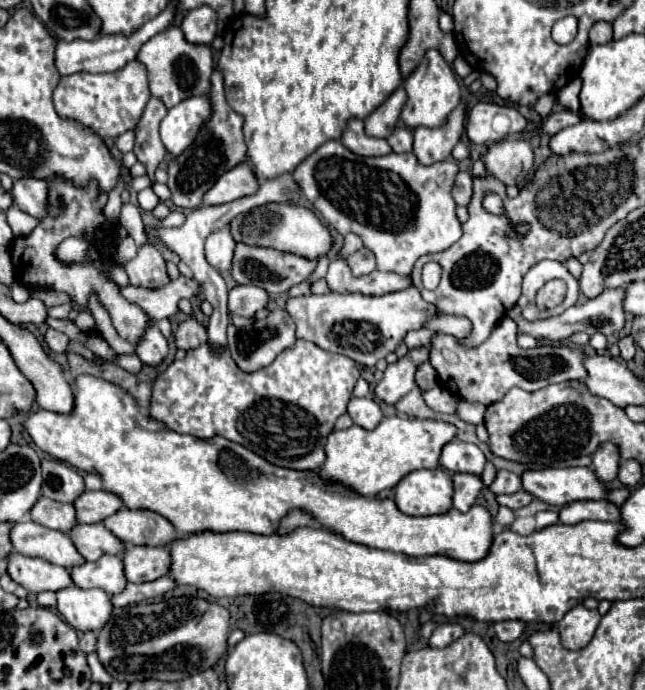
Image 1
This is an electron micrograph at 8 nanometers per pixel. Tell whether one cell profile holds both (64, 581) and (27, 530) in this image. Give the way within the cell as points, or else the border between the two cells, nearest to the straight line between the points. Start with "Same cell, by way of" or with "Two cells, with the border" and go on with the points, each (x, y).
Two cells, with the border (13, 550), (28, 557), (45, 559), (50, 563), (54, 563), (54, 565), (60, 565), (60, 567), (70, 570)

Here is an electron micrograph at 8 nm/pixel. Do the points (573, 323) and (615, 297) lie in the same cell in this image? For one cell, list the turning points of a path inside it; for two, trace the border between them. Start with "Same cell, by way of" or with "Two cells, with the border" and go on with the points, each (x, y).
Same cell, by way of (592, 311)

